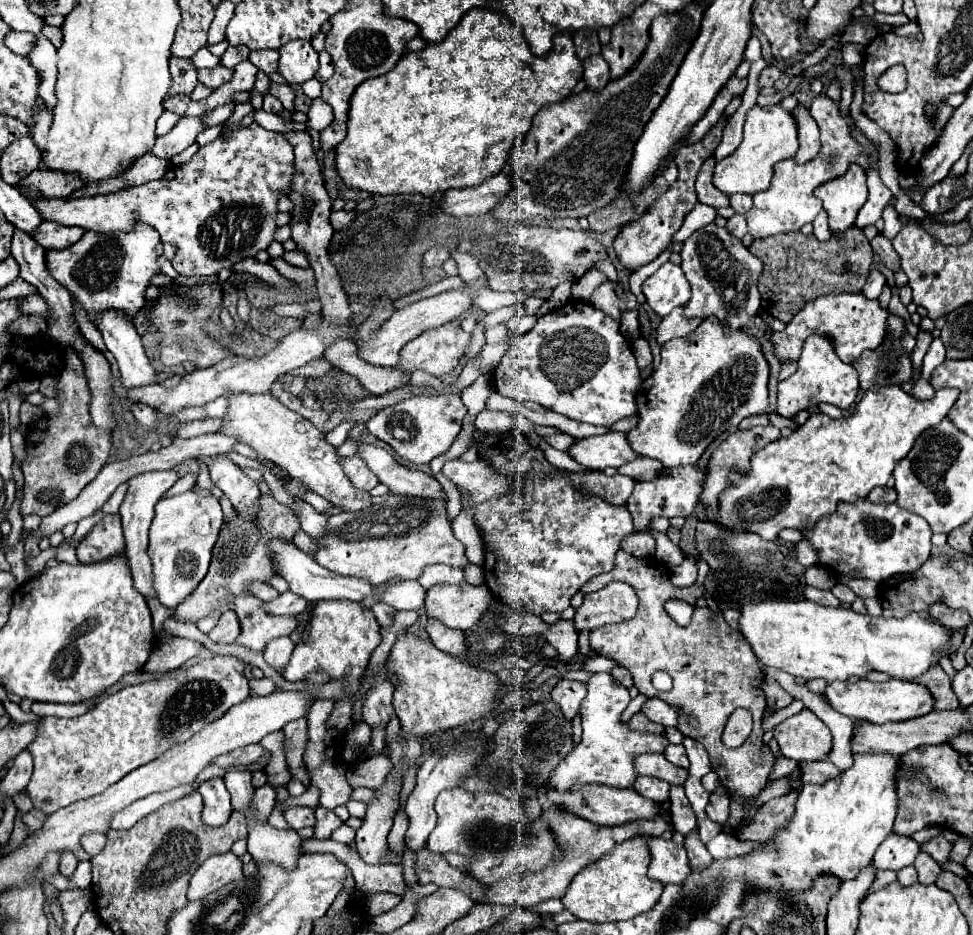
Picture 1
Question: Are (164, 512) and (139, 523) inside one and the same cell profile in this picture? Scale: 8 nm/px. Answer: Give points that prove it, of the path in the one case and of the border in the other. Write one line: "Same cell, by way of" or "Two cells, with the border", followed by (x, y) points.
Two cells, with the border (156, 597), (156, 592), (153, 588), (152, 564), (148, 555), (148, 533), (155, 517), (155, 506), (164, 497)

